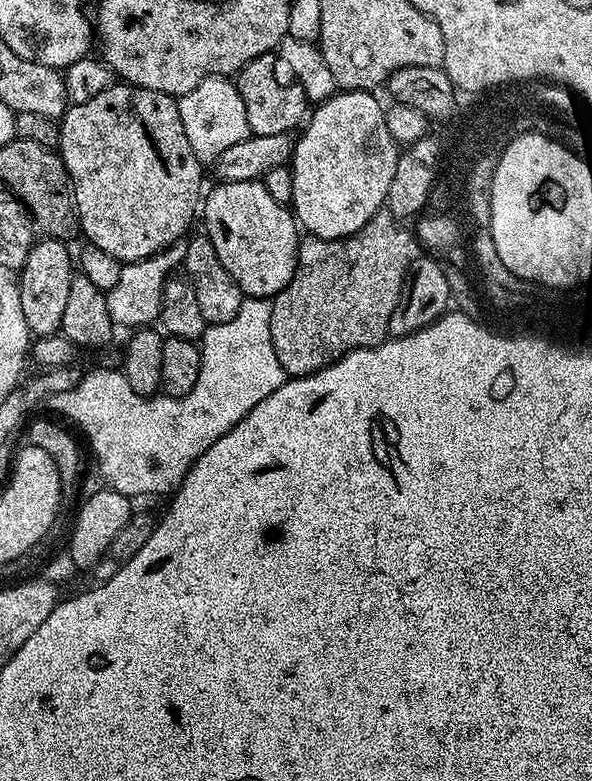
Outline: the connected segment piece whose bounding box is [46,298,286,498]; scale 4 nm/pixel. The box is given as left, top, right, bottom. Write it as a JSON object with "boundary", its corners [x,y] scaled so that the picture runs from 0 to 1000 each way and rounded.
{"boundary":[[[412,382],[407,383],[402,402],[395,402],[389,412],[360,415],[350,421],[338,452],[338,483],[328,499],[321,499],[321,504],[313,507],[284,506],[284,551],[243,551],[240,556],[233,556],[233,548],[213,545],[213,540],[206,540],[213,530],[193,530],[189,512],[199,502],[206,502],[209,478],[203,474],[188,476],[182,471],[169,471],[164,476],[149,476],[137,487],[133,483],[113,502],[88,503],[79,508],[78,517],[91,526],[117,533],[149,557],[150,575],[157,585],[167,579],[206,579],[206,592],[230,592],[230,604],[223,602],[223,607],[230,607],[233,638],[264,635],[277,629],[282,631],[309,615],[319,594],[326,594],[358,567],[375,561],[375,556],[402,545],[402,540],[409,540],[409,535],[416,535],[416,530],[422,530],[422,525],[429,525],[429,520],[436,520],[443,510],[463,504],[463,499],[478,494],[483,478],[476,464],[470,461],[463,433],[456,428],[458,401],[458,383]]]}

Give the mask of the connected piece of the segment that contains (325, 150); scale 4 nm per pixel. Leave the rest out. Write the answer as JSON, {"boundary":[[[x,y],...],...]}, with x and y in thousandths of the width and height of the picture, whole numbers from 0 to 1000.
{"boundary":[[[574,115],[556,128],[535,132],[534,145],[530,138],[505,170],[507,177],[503,174],[498,181],[498,190],[493,191],[492,265],[502,283],[512,291],[515,287],[525,301],[541,302],[546,307],[574,307],[579,302],[595,302],[606,292],[618,289],[627,277],[650,265],[655,239],[662,236],[655,232],[655,220],[667,220],[667,215],[635,215],[635,210],[642,210],[642,200],[635,200],[635,195],[615,195],[615,179],[622,179],[628,159],[642,164],[652,145],[647,137],[642,140],[640,131],[628,123],[633,122],[622,115]]]}

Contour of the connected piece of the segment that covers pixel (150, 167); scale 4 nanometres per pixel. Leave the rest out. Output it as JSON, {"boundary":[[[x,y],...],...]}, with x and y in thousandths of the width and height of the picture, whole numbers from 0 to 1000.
{"boundary":[[[196,105],[137,133],[123,132],[100,155],[100,165],[98,193],[108,204],[122,251],[128,255],[133,296],[139,302],[142,297],[140,306],[147,311],[166,315],[166,320],[179,320],[179,325],[209,338],[225,338],[230,333],[267,325],[319,301],[318,291],[324,280],[333,279],[341,256],[341,206],[314,177],[304,141],[292,124],[231,113],[215,105]]]}

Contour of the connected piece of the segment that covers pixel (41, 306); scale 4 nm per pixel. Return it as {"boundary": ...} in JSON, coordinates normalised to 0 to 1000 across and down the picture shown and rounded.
{"boundary":[[[63,306],[41,342],[32,344],[37,401],[56,431],[93,430],[103,424],[105,402],[111,402],[111,385],[118,382],[118,361],[125,352],[125,328],[115,324],[115,316],[105,307]]]}

